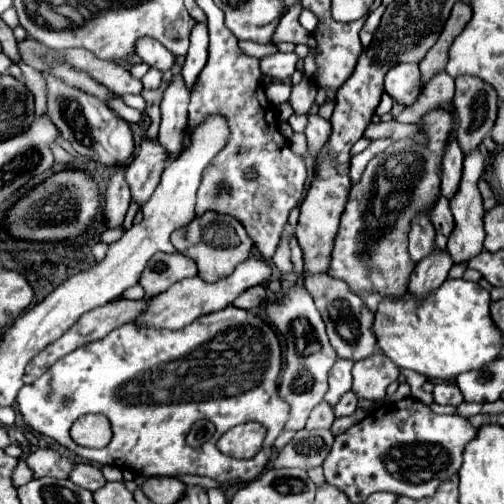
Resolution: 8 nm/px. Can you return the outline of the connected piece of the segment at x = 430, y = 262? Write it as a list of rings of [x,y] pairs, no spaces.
[[[447,252],[427,256],[425,260],[421,260],[421,264],[415,266],[407,292],[417,300],[427,298],[445,282],[451,266],[453,266],[453,260],[449,260]]]

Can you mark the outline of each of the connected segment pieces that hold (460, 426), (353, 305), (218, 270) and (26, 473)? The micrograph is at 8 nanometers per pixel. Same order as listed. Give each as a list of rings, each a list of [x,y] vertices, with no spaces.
[[[415,398],[383,402],[361,422],[335,436],[335,444],[323,464],[325,478],[347,494],[351,502],[365,502],[373,492],[393,492],[415,500],[433,498],[443,482],[449,482],[463,464],[467,442],[477,428],[461,416],[433,414]]]
[[[329,274],[305,276],[303,286],[313,296],[315,306],[327,326],[327,336],[331,340],[331,346],[335,348],[339,358],[359,362],[375,352],[375,344],[377,344],[375,332],[373,332],[375,316],[365,308],[365,304],[361,304],[359,296],[349,292],[349,288],[341,280],[333,280]]]
[[[205,212],[201,216],[195,216],[185,228],[177,228],[173,232],[171,240],[173,240],[173,246],[181,254],[195,260],[195,264],[199,268],[199,276],[205,282],[217,282],[217,280],[233,274],[237,264],[247,260],[249,252],[253,248],[253,240],[247,236],[243,224],[237,218],[233,218],[229,214],[219,214],[219,212]]]
[[[19,462],[19,466],[15,468],[15,474],[13,474],[13,482],[15,482],[15,486],[27,484],[31,478],[33,478],[31,468],[29,468],[25,462]]]

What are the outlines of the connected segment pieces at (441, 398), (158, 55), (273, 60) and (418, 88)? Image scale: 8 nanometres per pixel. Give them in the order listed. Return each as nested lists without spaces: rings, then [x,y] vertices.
[[[437,384],[433,390],[433,400],[437,404],[449,404],[449,406],[459,406],[463,402],[463,394],[455,384]]]
[[[143,40],[137,46],[139,46],[139,58],[151,68],[167,72],[175,66],[175,56],[167,48],[163,48],[163,44],[159,44],[157,40]]]
[[[277,52],[277,54],[267,56],[267,58],[261,60],[261,72],[267,74],[267,76],[271,76],[273,80],[285,82],[285,80],[289,80],[289,78],[293,76],[293,72],[297,70],[297,62],[299,62],[299,60],[301,60],[301,58],[299,58],[295,52],[291,52],[291,54]]]
[[[397,64],[385,78],[385,92],[403,106],[411,106],[423,92],[423,78],[417,64]]]

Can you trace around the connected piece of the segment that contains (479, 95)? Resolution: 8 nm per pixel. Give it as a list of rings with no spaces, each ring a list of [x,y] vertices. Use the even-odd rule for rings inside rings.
[[[461,76],[455,80],[455,84],[457,88],[453,106],[459,120],[457,142],[467,156],[491,132],[497,118],[499,98],[493,88],[489,88],[489,84],[473,76]]]

